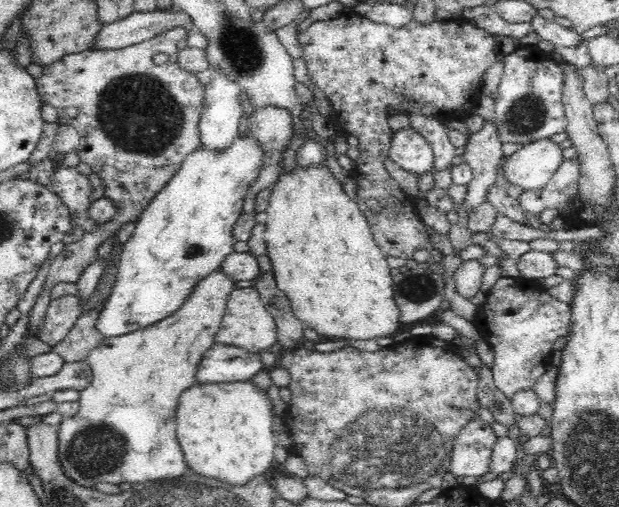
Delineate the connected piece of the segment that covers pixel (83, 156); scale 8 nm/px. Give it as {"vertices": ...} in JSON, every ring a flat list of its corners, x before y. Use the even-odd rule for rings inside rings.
{"vertices":[[174,27,174,29,168,29,164,31,164,33,160,33,160,35,155,35,152,39,147,39,142,43,136,43,134,45,129,45,128,47,123,48,114,48,113,50,109,49,88,49,83,51,82,53,75,53,70,55,65,55,62,59,51,63,44,67,44,71,42,75,37,79,37,90,41,99,52,105,57,109,58,115,58,123,62,125,70,125,74,127,76,131,78,131,80,135,80,140,78,147,76,148,77,154,79,155,80,161,89,165,92,168,94,173,97,173,102,181,104,186,105,197,108,200,112,200,114,202,114,206,116,207,115,215,111,217,110,221,103,223,98,231,92,231,92,233,85,233,85,235,75,243,66,244,64,250,60,255,58,255,52,265,50,267,49,275,47,276,44,288,40,291,40,295,38,295,38,299,34,301,34,307,30,309,30,315,28,315,28,327,26,327,27,335,25,339,30,336,34,338,38,338,38,327,41,324,43,317,45,316,45,311,47,310,47,305,52,301,50,297,50,288,54,287,54,285,58,283,66,283,66,282,78,282,78,279,85,273,85,270,92,266,96,261,96,255,98,255,98,248,106,241,110,235,116,235,119,229,125,223,136,222,138,218,145,211,148,204,152,202,154,196,169,182,170,178,178,171,178,168,181,166,183,159,190,155,191,152,195,150,196,147,200,144,200,127,199,127,199,119,201,117,203,103,204,103,204,90,205,85,203,85,198,78,196,78,195,74,192,74,186,70,182,70,180,64,178,64,178,41,182,41,182,39,188,37,189,33,188,29,184,29,183,27],[156,53,164,53,164,55,168,55,168,60,166,63,162,65,158,65,154,63,152,57,156,55]]}

